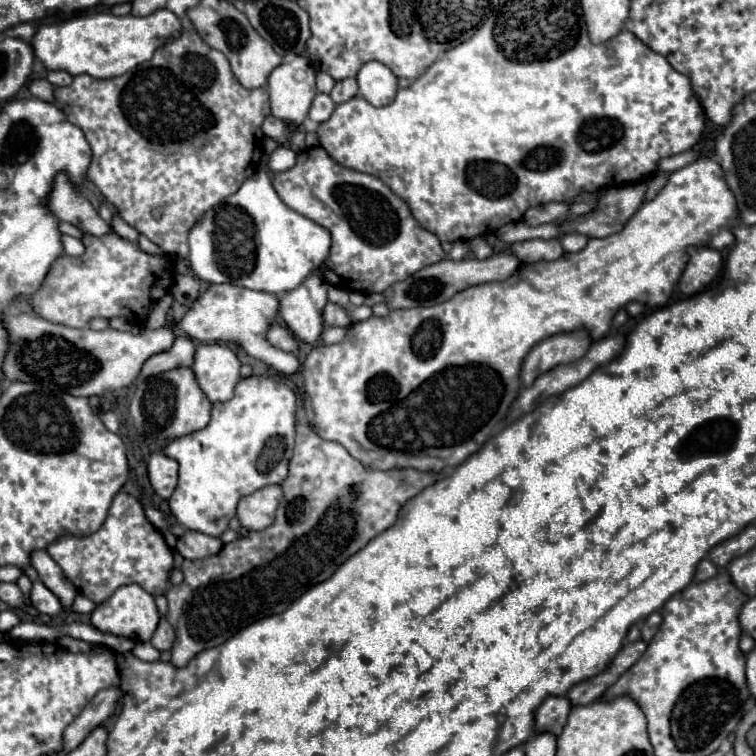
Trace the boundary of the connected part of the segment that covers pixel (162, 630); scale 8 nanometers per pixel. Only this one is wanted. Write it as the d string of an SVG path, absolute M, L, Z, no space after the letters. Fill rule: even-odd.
M161 617L159 627L157 627L157 631L153 633L151 645L153 645L155 649L159 649L159 651L167 651L167 649L171 649L173 639L175 639L175 631L173 631L173 627L169 625L169 621L167 621L165 617Z

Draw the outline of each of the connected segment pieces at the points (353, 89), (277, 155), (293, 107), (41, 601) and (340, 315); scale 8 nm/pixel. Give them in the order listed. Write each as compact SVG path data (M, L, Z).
M343 79L343 81L337 81L333 91L329 93L331 99L339 105L339 103L345 103L349 101L351 97L357 95L357 81L355 79Z
M277 147L271 155L269 155L269 163L267 167L273 171L273 173L279 173L279 171L287 171L295 165L295 157L297 153L289 147Z
M307 59L305 79L295 63L277 65L269 75L267 89L271 95L271 113L287 123L301 125L307 117L313 97L317 95L315 69L311 61Z
M35 581L33 583L33 591L31 591L31 603L33 607L39 611L39 613L47 613L47 615L59 615L63 611L61 607L61 601L41 583L41 581Z
M327 303L325 309L323 309L323 323L329 325L329 327L331 327L331 325L343 325L343 327L347 327L351 321L349 321L347 313L345 313L339 305Z

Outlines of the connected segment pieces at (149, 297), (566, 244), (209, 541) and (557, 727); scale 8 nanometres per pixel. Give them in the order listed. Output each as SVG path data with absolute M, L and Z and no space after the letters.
M83 231L81 241L85 245L81 257L61 255L53 261L43 285L29 297L33 311L47 321L75 329L87 327L93 317L125 317L135 325L145 325L149 311L173 285L171 261L145 253L137 241L123 239L115 231L101 239Z
M577 233L563 235L560 240L561 247L565 249L565 253L577 253L577 251L581 251L587 245L587 241L587 236Z
M187 529L181 537L177 537L175 551L181 553L185 559L205 559L209 555L215 555L221 547L223 547L221 539Z
M549 697L537 711L535 711L535 731L537 733L553 733L555 737L561 735L567 715L571 711L567 697Z

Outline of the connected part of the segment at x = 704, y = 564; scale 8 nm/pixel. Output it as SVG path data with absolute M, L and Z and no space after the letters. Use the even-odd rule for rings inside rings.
M705 557L699 565L697 565L697 573L695 573L695 583L701 583L701 581L705 581L705 579L711 579L713 575L717 575L717 567Z

